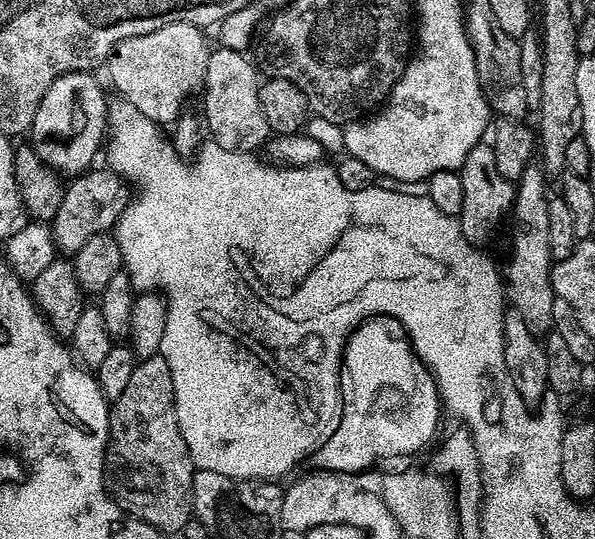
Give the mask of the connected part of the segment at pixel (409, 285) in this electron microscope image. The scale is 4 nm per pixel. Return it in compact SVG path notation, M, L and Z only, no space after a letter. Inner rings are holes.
M122 99L116 100L109 109L109 148L106 150L107 161L111 172L118 173L120 177L126 179L132 186L139 185L139 193L132 196L131 204L125 207L125 211L115 222L113 236L117 239L117 243L121 247L121 255L123 256L123 269L131 279L131 286L136 291L162 291L165 294L167 303L167 318L165 319L165 335L161 338L161 347L159 348L159 356L165 359L165 363L169 363L169 375L173 375L173 395L175 396L175 414L177 415L177 423L181 435L185 439L185 447L189 447L189 455L191 463L196 470L204 469L205 471L217 471L217 475L229 475L237 477L241 481L249 481L252 479L265 479L270 473L278 473L278 469L287 469L290 461L298 457L299 453L305 452L303 446L303 389L311 389L311 385L335 385L337 384L337 363L343 360L343 352L349 338L349 330L353 328L353 323L359 322L359 317L366 314L376 314L380 310L386 313L394 314L395 317L404 318L403 323L407 325L407 329L411 329L412 336L415 336L415 343L419 347L417 356L427 364L427 370L436 370L439 375L440 386L443 386L445 399L454 409L459 410L463 417L469 418L469 423L473 427L469 438L470 444L475 444L475 453L484 461L481 467L482 472L495 473L495 477L487 477L491 481L495 481L495 489L499 489L499 481L497 481L497 473L511 473L511 475L523 475L525 465L523 465L523 451L519 447L519 437L527 437L527 427L529 421L535 421L535 445L543 445L543 477L561 477L561 441L563 439L563 430L565 428L565 420L563 421L563 409L559 406L560 398L555 395L548 395L543 398L537 411L533 412L532 406L527 405L521 399L521 395L517 395L517 387L513 387L513 379L509 379L509 371L505 367L505 351L503 350L503 314L505 312L505 293L501 288L501 273L489 258L482 252L482 248L471 244L469 239L465 239L463 229L459 226L458 220L449 215L445 215L445 211L437 211L437 207L433 207L433 203L427 197L421 195L401 195L401 191L393 191L390 187L372 187L365 191L345 191L345 187L341 187L341 179L337 179L334 168L330 164L318 163L309 166L293 166L285 164L268 163L266 160L258 161L258 156L250 153L238 153L237 151L225 151L225 147L214 143L200 144L197 152L194 154L195 162L190 165L190 160L184 159L174 147L174 144L169 140L162 128L156 125L154 121L150 121L145 115L141 115L141 111L137 111L137 107L133 107L128 101ZM482 409L487 409L487 417L483 417Z

